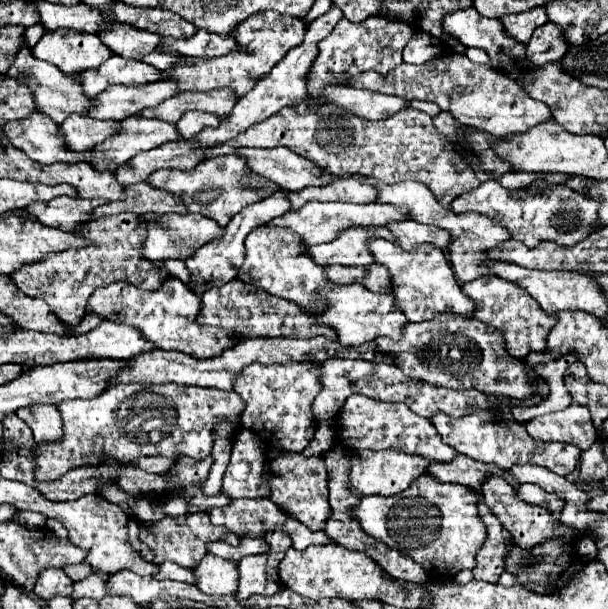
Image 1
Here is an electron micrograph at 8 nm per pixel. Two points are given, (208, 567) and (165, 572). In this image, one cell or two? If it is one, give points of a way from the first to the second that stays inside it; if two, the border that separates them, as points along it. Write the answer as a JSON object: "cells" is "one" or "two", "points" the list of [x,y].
{"cells":"two","points":[[192,569],[193,574],[196,578],[195,585]]}

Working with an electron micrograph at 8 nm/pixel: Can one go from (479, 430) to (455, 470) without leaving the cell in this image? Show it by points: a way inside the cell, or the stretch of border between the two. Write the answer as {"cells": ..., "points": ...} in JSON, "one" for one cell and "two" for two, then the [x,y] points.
{"cells":"two","points":[[458,454],[464,454],[479,462],[495,464],[501,470],[509,471]]}

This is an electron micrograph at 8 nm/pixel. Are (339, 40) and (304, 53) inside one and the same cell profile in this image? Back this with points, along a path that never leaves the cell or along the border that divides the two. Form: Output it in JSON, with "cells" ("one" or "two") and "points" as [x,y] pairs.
{"cells":"two","points":[[308,96],[307,78],[311,73],[315,58],[319,55],[319,42],[322,42],[327,36],[331,35],[334,27],[343,17]]}

